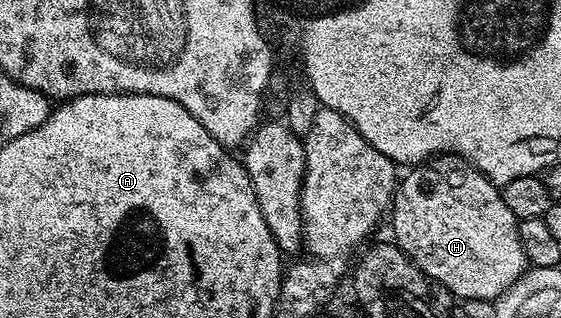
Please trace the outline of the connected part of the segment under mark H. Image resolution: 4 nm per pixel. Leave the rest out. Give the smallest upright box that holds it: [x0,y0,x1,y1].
[390,158,529,302]

